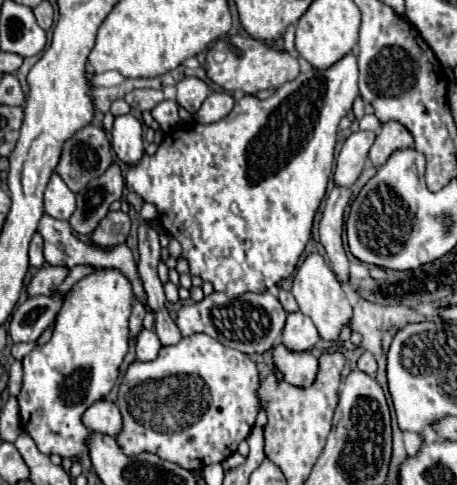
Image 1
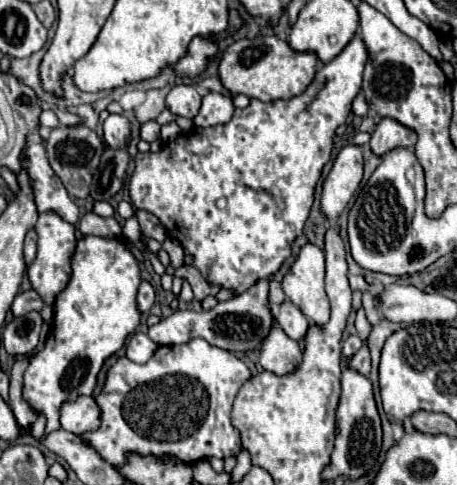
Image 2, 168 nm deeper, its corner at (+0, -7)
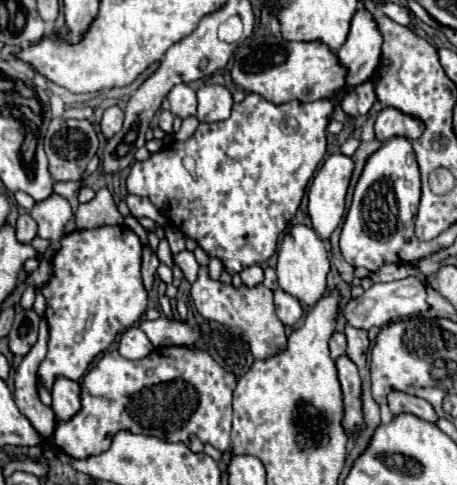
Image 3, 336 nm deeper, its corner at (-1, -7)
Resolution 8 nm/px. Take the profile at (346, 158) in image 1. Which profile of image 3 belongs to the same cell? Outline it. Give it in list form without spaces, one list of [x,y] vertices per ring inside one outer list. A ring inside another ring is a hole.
[[[343,153],[329,155],[309,187],[309,217],[321,239],[329,239],[345,213],[345,195],[353,169],[351,157]]]

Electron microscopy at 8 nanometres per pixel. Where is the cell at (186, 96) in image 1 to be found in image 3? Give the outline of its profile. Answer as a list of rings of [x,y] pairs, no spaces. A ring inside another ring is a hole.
[[[181,83],[177,87],[173,87],[167,95],[167,101],[169,101],[169,109],[173,115],[185,119],[185,117],[191,117],[197,113],[197,97],[195,97],[195,91]]]

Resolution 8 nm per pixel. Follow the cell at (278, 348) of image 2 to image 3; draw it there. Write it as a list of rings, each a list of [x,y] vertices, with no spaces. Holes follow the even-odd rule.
[[[201,267],[199,277],[191,287],[191,299],[197,307],[197,311],[205,319],[213,319],[229,329],[243,331],[255,359],[267,359],[271,353],[285,351],[285,347],[287,347],[285,325],[281,323],[281,319],[275,313],[273,291],[269,291],[265,285],[257,285],[257,287],[241,285],[239,289],[233,289],[231,285],[223,285],[219,281],[209,279],[207,267]]]

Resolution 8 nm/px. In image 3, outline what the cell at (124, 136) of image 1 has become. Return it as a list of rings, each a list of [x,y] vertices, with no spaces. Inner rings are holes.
[[[119,107],[105,109],[101,119],[101,133],[105,135],[105,139],[111,139],[117,131],[121,131],[121,127],[123,127],[123,111]]]

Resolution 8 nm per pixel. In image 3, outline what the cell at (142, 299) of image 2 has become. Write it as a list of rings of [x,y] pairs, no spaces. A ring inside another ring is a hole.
[[[145,247],[143,249],[143,267],[141,267],[141,273],[143,273],[143,287],[147,291],[151,291],[151,287],[153,287],[153,277],[155,277],[157,267],[159,267],[157,255],[149,247]]]

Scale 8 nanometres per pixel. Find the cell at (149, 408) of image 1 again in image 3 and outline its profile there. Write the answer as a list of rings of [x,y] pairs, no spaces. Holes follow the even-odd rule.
[[[159,347],[139,361],[129,361],[119,355],[117,349],[105,353],[81,383],[81,411],[67,423],[57,423],[55,445],[75,459],[87,459],[109,449],[113,437],[119,431],[141,433],[157,437],[167,443],[183,441],[189,445],[189,437],[195,435],[203,443],[211,443],[221,453],[231,453],[231,393],[237,385],[233,371],[223,369],[205,349],[197,347]]]

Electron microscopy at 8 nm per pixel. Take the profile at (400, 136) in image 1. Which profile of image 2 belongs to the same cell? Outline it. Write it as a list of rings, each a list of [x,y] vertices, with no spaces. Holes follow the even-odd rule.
[[[384,117],[378,121],[370,139],[370,147],[378,157],[386,155],[396,147],[410,149],[414,145],[416,145],[416,133],[390,117]]]

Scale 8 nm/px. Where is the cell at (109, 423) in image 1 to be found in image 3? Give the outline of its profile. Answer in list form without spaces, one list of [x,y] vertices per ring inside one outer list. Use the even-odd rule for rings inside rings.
[[[57,379],[51,391],[53,413],[57,423],[73,419],[81,411],[81,385],[69,379]]]

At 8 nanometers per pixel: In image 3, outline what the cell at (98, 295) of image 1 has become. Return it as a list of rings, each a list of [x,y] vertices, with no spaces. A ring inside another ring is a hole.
[[[105,225],[89,231],[73,231],[61,239],[61,249],[53,257],[53,277],[43,287],[47,299],[47,323],[49,323],[49,351],[39,365],[39,379],[47,391],[53,389],[57,379],[79,381],[91,361],[109,349],[121,329],[133,327],[147,309],[147,291],[141,283],[141,241],[125,225]]]

